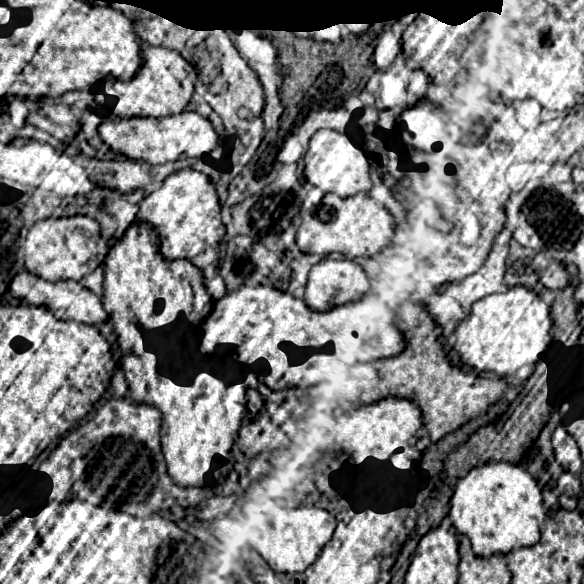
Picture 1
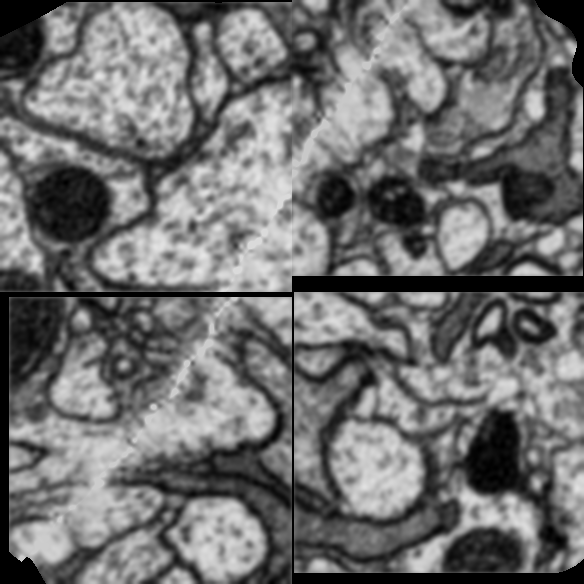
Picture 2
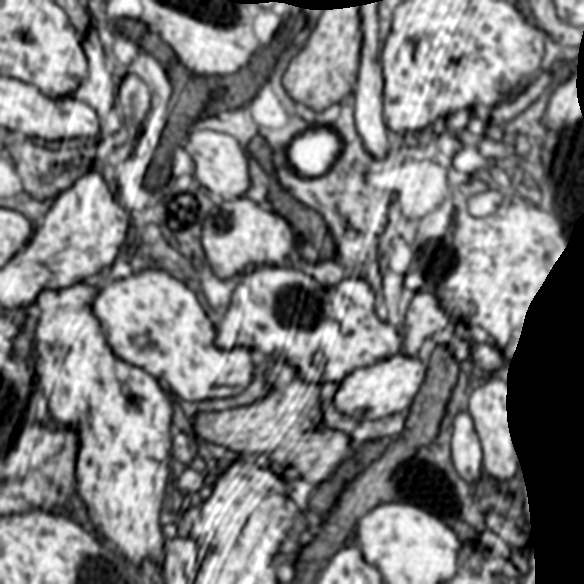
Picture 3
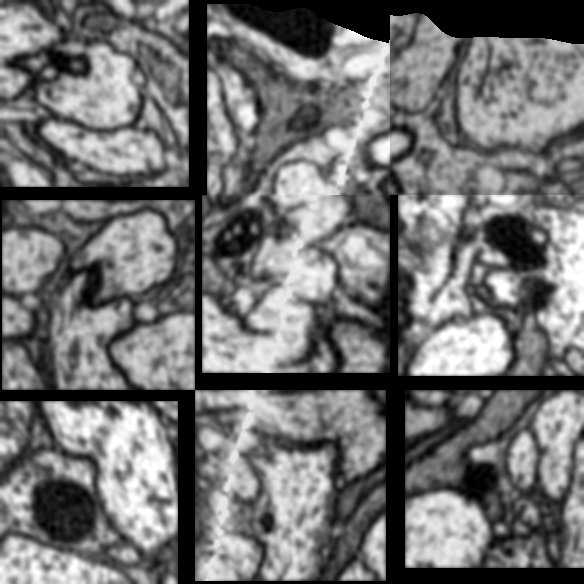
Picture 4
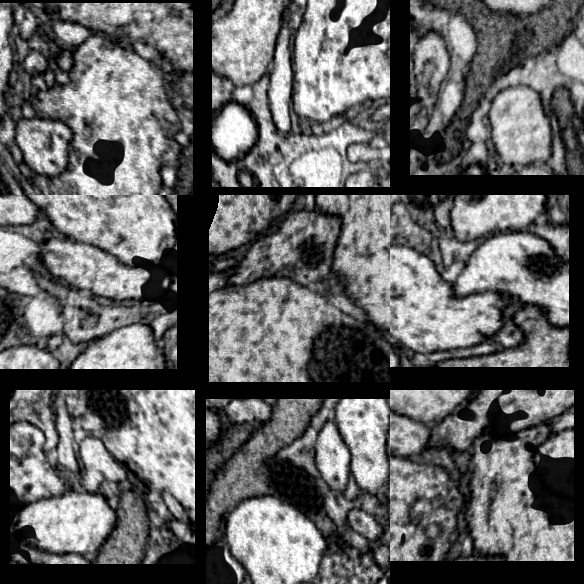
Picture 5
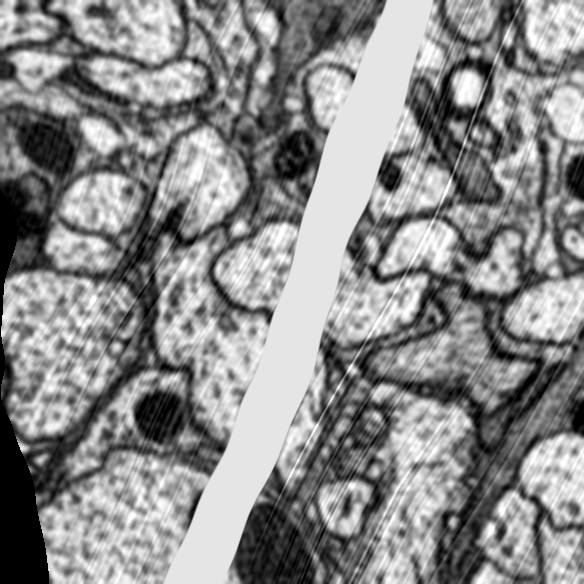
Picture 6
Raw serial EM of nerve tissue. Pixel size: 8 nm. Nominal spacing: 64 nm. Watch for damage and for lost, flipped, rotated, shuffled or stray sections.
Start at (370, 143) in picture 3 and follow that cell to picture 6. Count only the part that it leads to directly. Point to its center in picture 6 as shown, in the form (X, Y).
(508, 35)

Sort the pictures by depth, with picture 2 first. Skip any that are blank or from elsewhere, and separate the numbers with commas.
2, 1, 4, 6, 5, 3

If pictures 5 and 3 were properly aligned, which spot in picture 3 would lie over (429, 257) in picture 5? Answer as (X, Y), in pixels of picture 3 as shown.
(195, 290)

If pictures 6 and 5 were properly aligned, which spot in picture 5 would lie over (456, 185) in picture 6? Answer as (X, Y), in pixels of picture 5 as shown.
(550, 203)

